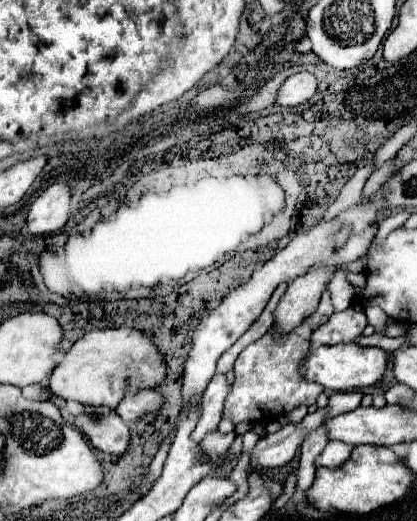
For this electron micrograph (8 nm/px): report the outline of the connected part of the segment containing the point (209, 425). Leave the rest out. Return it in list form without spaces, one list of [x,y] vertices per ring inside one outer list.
[[[215,374],[209,382],[209,386],[205,388],[203,392],[203,398],[201,398],[201,408],[199,408],[199,422],[197,422],[197,428],[193,430],[191,438],[195,442],[201,442],[203,436],[207,432],[213,432],[219,422],[221,422],[221,412],[223,412],[223,404],[225,404],[225,398],[229,394],[229,386],[227,386],[227,380],[225,376],[221,374]]]

